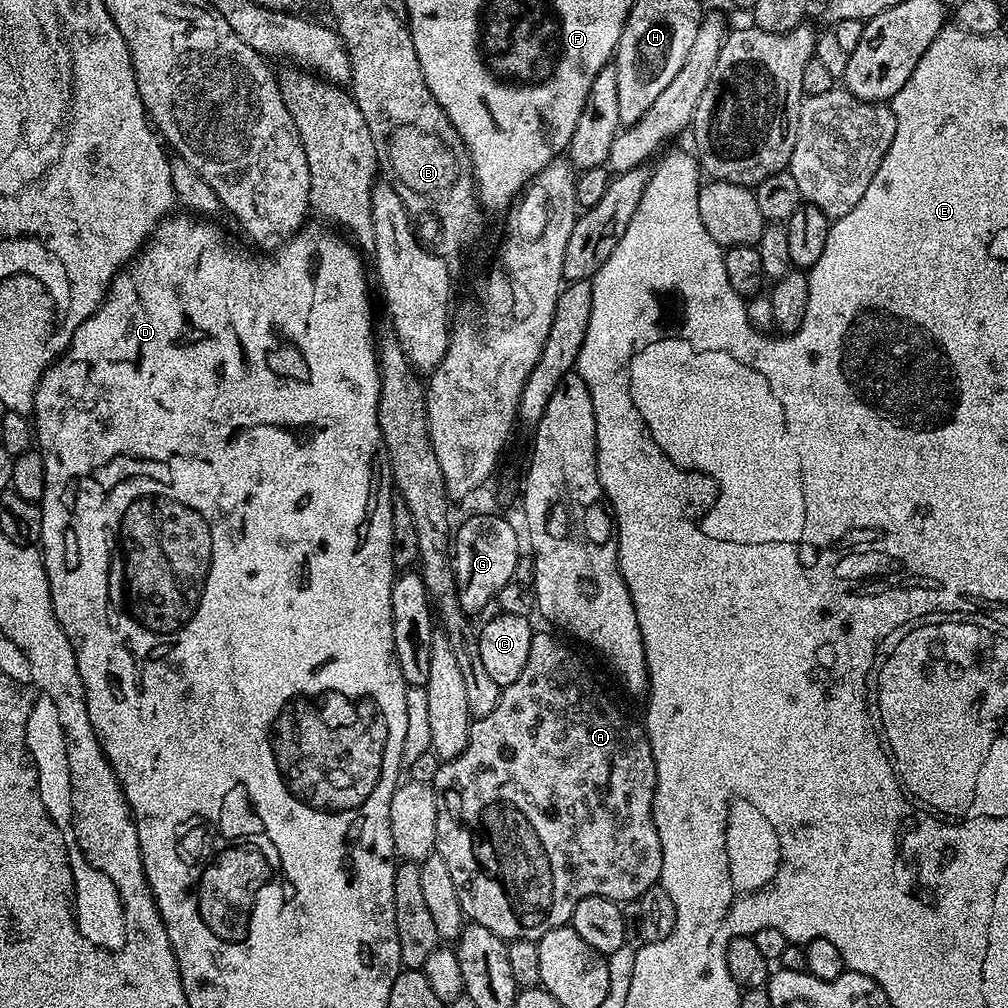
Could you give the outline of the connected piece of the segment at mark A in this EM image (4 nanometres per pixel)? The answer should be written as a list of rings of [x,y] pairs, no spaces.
[[[540,630],[533,631],[532,649],[526,662],[526,670],[522,670],[518,682],[509,684],[501,691],[500,701],[493,712],[473,719],[466,750],[462,750],[460,756],[441,763],[434,785],[438,802],[435,855],[446,861],[446,867],[454,877],[458,902],[462,902],[465,917],[473,924],[486,926],[486,930],[494,930],[494,934],[498,934],[498,938],[506,942],[539,942],[550,930],[565,927],[571,921],[574,906],[578,906],[582,898],[604,896],[607,900],[617,902],[639,901],[640,896],[650,890],[650,886],[660,883],[662,874],[662,842],[658,838],[652,813],[656,793],[656,767],[645,729],[637,721],[636,725],[620,713],[619,706],[596,685],[583,658],[574,649],[567,648],[559,640],[559,635],[556,636]]]

